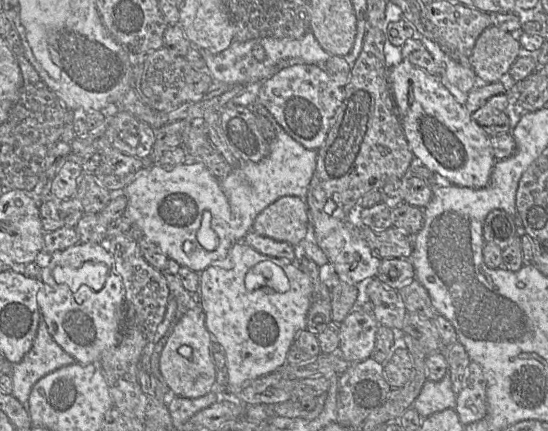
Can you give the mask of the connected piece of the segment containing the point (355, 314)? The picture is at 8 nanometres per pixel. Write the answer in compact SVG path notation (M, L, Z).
M353 308L339 324L339 355L351 364L371 357L379 325L373 311Z

